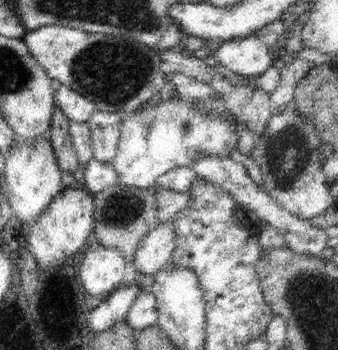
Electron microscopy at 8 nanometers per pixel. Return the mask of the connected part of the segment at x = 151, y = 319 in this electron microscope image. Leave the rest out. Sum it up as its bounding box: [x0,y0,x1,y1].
[124,288,158,332]

